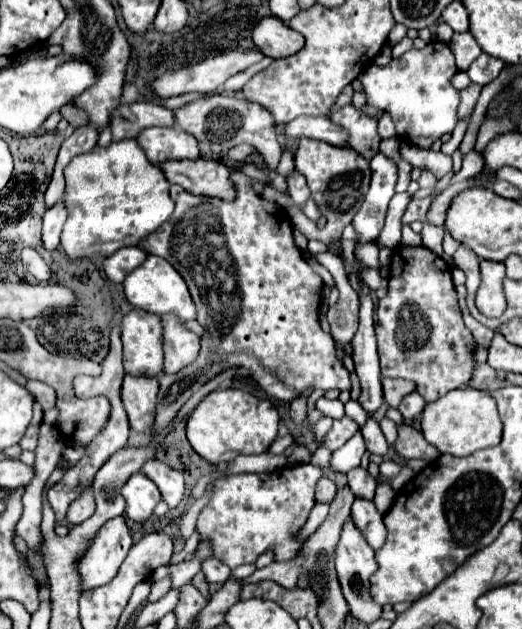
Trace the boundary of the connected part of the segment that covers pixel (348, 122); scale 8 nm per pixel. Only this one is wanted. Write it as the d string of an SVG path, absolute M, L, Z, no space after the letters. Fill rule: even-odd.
M343 106L331 114L331 120L349 132L349 146L367 160L379 152L381 138L377 136L377 120L365 116L353 106Z

